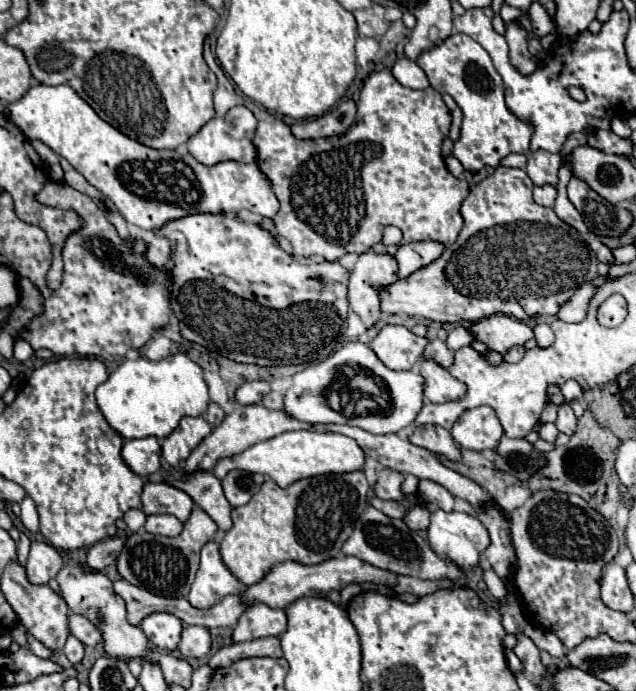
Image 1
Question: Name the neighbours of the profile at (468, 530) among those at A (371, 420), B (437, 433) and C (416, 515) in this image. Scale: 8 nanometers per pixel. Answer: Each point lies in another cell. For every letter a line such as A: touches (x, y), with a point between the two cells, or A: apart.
A: apart
B: apart
C: touches (429, 520)

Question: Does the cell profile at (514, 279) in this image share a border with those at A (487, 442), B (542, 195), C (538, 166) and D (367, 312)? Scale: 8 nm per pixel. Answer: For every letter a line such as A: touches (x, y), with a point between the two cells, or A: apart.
A: apart
B: touches (537, 202)
C: touches (529, 177)
D: touches (381, 291)

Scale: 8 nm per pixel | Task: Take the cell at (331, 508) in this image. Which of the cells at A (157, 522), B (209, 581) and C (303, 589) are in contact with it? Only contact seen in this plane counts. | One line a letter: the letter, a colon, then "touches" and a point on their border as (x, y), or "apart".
A: apart
B: touches (227, 566)
C: touches (295, 562)

